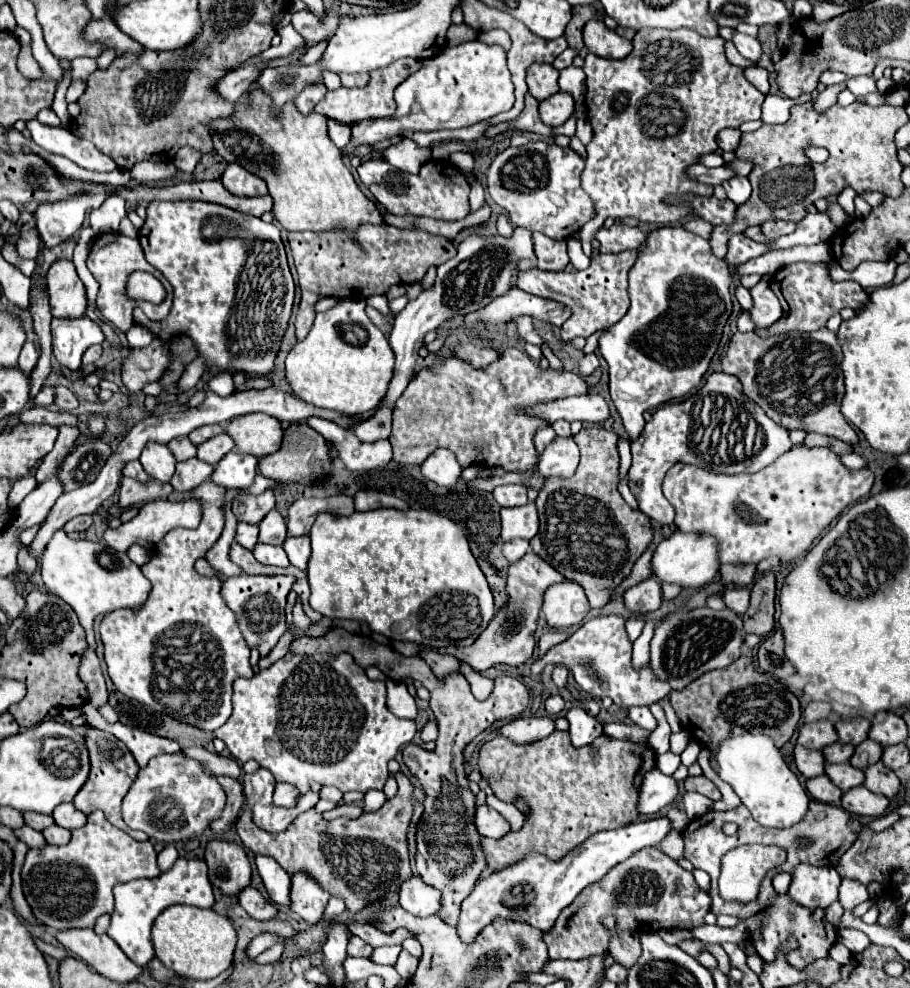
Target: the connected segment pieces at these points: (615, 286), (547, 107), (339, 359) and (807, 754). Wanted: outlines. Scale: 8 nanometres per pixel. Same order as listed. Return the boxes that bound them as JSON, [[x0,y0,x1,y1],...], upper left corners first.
[[515,250,637,342],[539,92,573,126],[285,300,395,414],[795,746,825,778]]

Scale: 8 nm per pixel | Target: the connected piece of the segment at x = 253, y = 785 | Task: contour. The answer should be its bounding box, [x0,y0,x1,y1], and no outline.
[243,768,319,832]

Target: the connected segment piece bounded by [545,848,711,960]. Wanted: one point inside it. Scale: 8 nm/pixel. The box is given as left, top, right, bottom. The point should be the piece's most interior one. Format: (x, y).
(652, 892)

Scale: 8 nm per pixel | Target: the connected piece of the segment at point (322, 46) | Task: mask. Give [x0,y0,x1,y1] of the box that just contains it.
[297,41,327,65]

